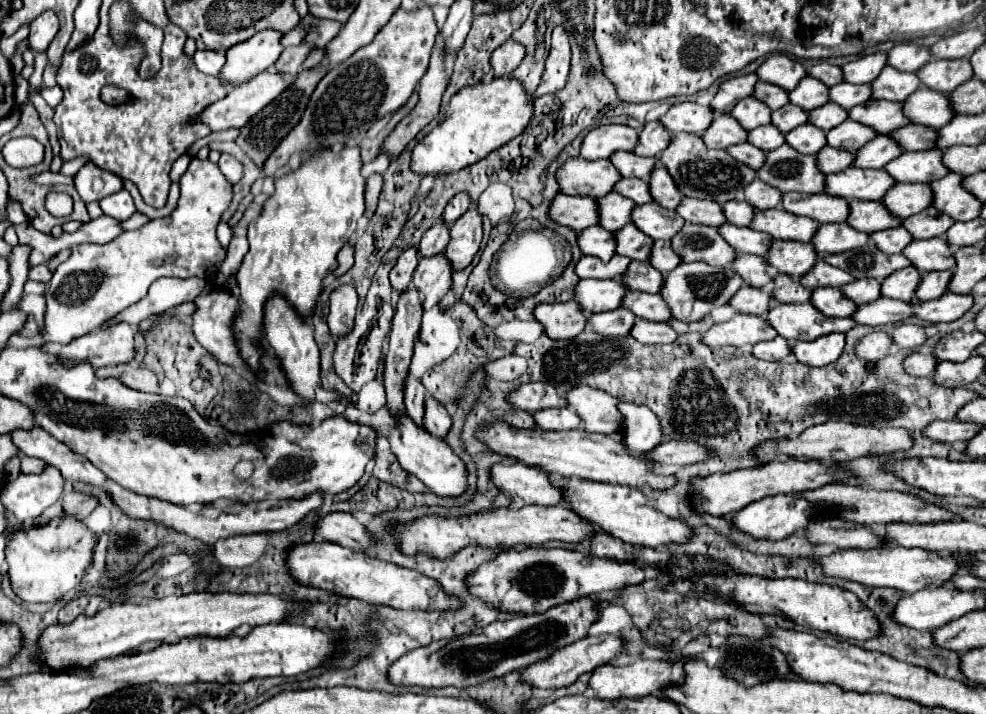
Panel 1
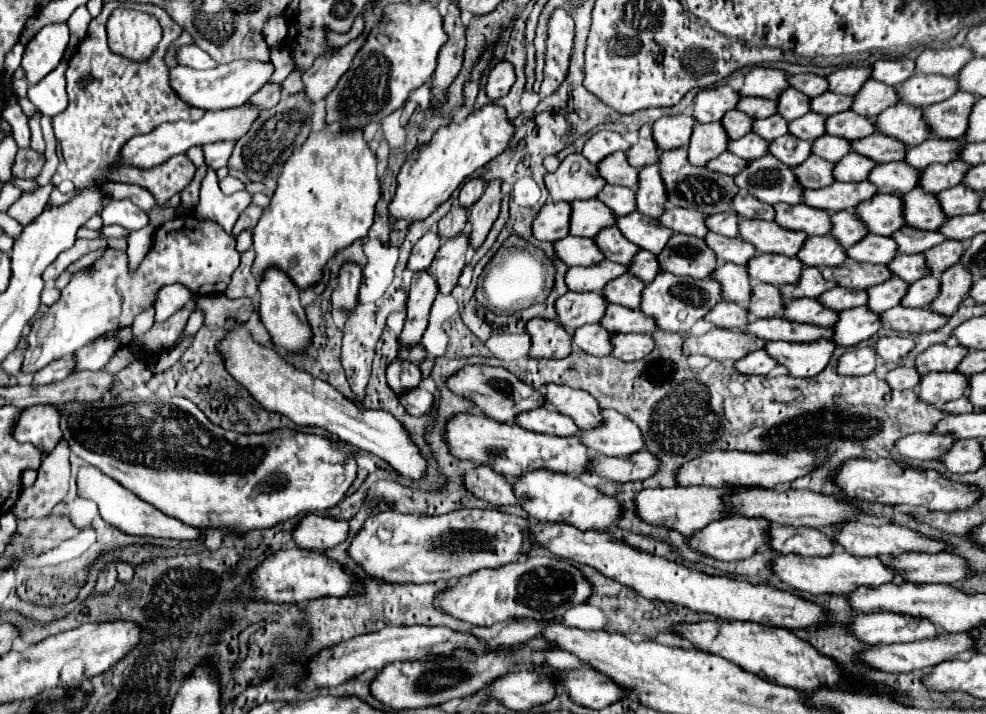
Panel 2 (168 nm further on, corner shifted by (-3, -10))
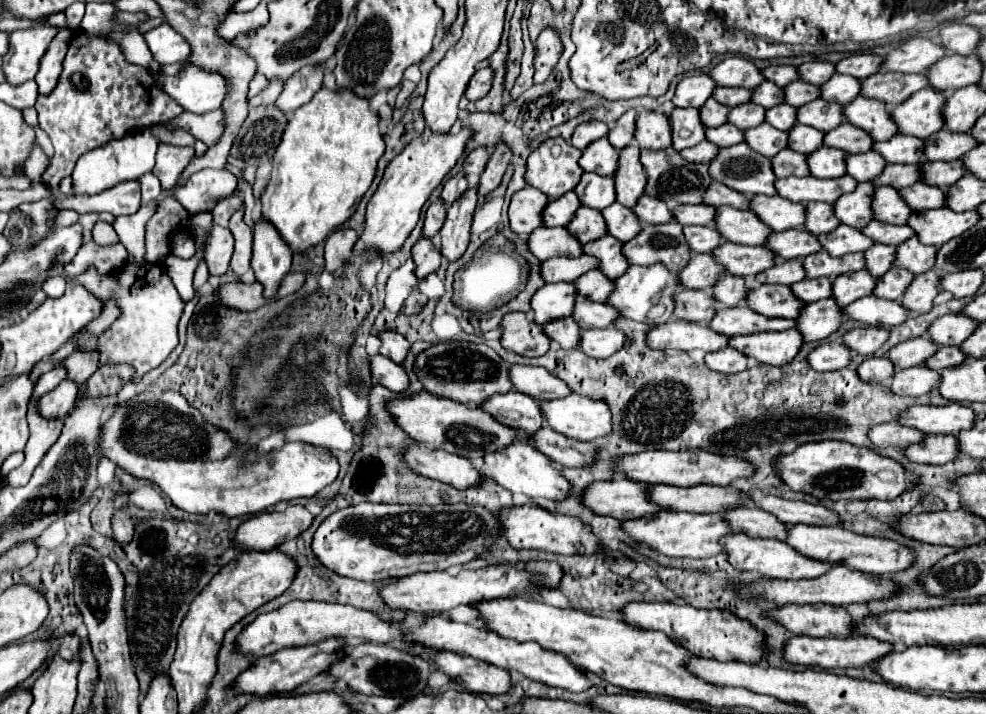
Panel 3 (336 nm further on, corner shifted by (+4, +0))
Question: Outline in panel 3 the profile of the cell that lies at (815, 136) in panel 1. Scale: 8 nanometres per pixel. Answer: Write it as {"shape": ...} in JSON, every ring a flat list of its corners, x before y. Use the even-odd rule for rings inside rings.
{"shape":[[768,122,746,130,744,140,752,150,756,150,762,156,776,156,780,150,788,148,788,132,782,132,778,128,772,128]]}

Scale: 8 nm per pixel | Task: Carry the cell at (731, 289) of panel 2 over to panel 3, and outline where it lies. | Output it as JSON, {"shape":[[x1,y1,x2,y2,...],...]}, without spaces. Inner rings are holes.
{"shape":[[694,254,684,270,680,270,680,282,692,290,712,290,726,270,716,262,712,254]]}

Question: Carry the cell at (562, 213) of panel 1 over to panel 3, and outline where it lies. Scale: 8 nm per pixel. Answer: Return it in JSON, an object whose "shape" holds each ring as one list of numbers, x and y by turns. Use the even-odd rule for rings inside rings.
{"shape":[[532,186,516,192,510,202,510,228,518,236,528,236,536,228,544,226,542,212,548,204,548,196]]}

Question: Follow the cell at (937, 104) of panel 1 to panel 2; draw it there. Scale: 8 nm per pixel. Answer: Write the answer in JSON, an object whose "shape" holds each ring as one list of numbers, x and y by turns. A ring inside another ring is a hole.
{"shape":[[895,104,875,116,875,130,897,138,907,146,917,146,927,140,929,128,923,122,923,114,919,108,911,108,907,104]]}

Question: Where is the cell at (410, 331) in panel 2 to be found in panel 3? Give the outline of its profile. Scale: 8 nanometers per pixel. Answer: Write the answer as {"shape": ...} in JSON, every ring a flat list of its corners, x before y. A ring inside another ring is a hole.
{"shape":[[420,238,412,248,412,260,416,264,416,268,414,268,416,278,424,280,428,274,438,270,440,262,442,262,442,256,440,256,440,250,434,248,432,240]]}

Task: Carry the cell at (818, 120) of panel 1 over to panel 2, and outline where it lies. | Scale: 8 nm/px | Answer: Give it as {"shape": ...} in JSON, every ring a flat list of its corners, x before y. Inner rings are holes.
{"shape":[[807,112,803,118,789,122,789,134,799,140,813,142,815,138,825,134,825,116,815,114,815,112]]}

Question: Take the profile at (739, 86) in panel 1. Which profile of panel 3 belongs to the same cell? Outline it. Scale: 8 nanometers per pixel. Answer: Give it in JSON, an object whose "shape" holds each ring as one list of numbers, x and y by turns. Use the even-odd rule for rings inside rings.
{"shape":[[708,74,688,76,678,84,672,102,678,108,690,108,690,106,702,108,706,104,706,100,712,98,714,90,716,90,716,82]]}

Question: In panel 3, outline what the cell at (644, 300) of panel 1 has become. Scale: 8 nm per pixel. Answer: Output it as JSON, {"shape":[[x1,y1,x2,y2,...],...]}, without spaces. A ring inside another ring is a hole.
{"shape":[[576,300,576,314,572,314,572,316,580,324,582,330,588,330,588,328,612,326,620,318,620,312,616,312,616,308,606,302]]}

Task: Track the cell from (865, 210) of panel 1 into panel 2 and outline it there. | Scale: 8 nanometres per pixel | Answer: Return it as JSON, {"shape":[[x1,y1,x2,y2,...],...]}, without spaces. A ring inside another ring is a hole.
{"shape":[[833,212,831,214,831,226,833,228,829,234,839,238,843,248,857,244,867,234,865,224,853,212]]}

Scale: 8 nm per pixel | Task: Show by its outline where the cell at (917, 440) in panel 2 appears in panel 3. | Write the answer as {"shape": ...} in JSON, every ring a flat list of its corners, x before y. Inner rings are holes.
{"shape":[[888,422,888,424,876,426,876,428,872,428,872,432,868,432,868,436,872,438,872,442,878,448,896,446,900,450,908,448,910,444,918,444,920,440,924,440,924,432,920,432,916,428,900,426,898,422]]}

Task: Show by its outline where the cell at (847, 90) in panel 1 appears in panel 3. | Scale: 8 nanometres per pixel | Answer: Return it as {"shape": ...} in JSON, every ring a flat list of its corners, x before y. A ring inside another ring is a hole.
{"shape":[[792,82,784,88,784,94,786,94,786,104,794,106,794,108,800,108,812,100,818,100,820,98,820,88,812,86,812,84,806,84,806,82]]}

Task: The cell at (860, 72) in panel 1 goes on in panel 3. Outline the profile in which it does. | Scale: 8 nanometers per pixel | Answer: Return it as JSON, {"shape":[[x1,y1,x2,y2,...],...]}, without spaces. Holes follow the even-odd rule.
{"shape":[[808,62,808,64,802,64,798,66,800,70,800,78,808,84,814,84,814,86,822,86,824,82,828,82,832,78,832,74,836,74,836,64,832,62]]}

